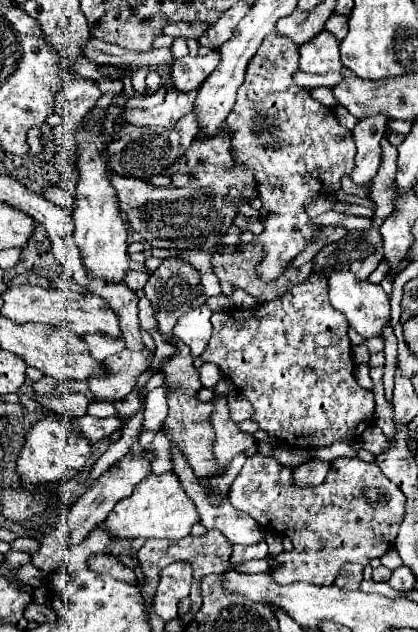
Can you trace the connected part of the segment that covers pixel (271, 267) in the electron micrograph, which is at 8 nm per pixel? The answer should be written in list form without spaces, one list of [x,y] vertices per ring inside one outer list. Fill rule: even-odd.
[[[274,31],[262,41],[256,55],[248,61],[246,67],[246,79],[242,87],[238,89],[236,103],[228,115],[228,129],[232,133],[230,141],[234,147],[234,157],[238,163],[246,165],[256,173],[258,191],[262,207],[270,211],[268,217],[264,217],[264,233],[256,235],[254,243],[264,245],[266,257],[258,265],[258,273],[262,281],[274,281],[282,269],[310,243],[310,235],[318,229],[308,223],[308,215],[304,213],[304,205],[308,205],[322,189],[334,191],[340,187],[342,175],[350,175],[354,169],[354,155],[356,145],[352,139],[352,131],[342,127],[334,115],[332,109],[324,107],[320,101],[316,101],[310,95],[308,87],[300,87],[294,83],[292,73],[298,71],[298,47],[290,39],[284,39],[284,35],[276,35]]]

